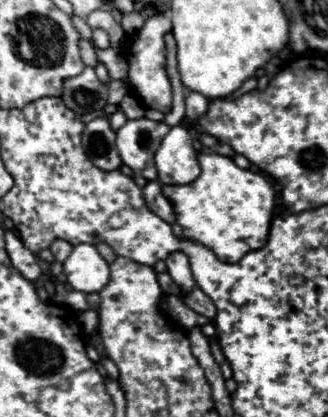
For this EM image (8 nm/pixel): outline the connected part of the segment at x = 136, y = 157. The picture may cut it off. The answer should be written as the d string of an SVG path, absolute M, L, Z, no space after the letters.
M147 118L127 120L127 124L117 130L115 140L123 164L127 164L135 174L155 180L157 170L153 164L153 154L169 130L171 128L165 122L153 122Z

